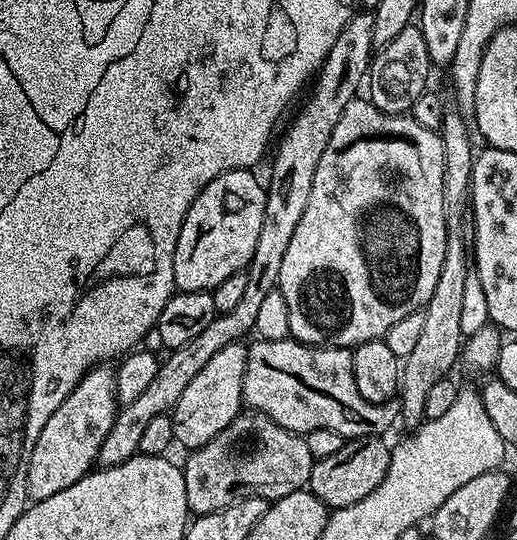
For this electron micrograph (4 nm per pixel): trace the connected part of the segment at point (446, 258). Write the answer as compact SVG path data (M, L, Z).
M446 115L439 129L443 142L443 206L447 226L447 250L443 254L443 270L439 270L439 282L431 290L431 298L424 306L423 327L417 344L411 354L403 358L401 366L401 387L399 389L399 420L409 430L416 429L425 420L423 406L427 403L427 393L435 387L435 382L446 379L463 356L461 331L463 293L471 278L471 256L467 251L467 240L461 237L461 215L466 215L469 187L473 177L474 137L471 128L460 120L460 115Z

